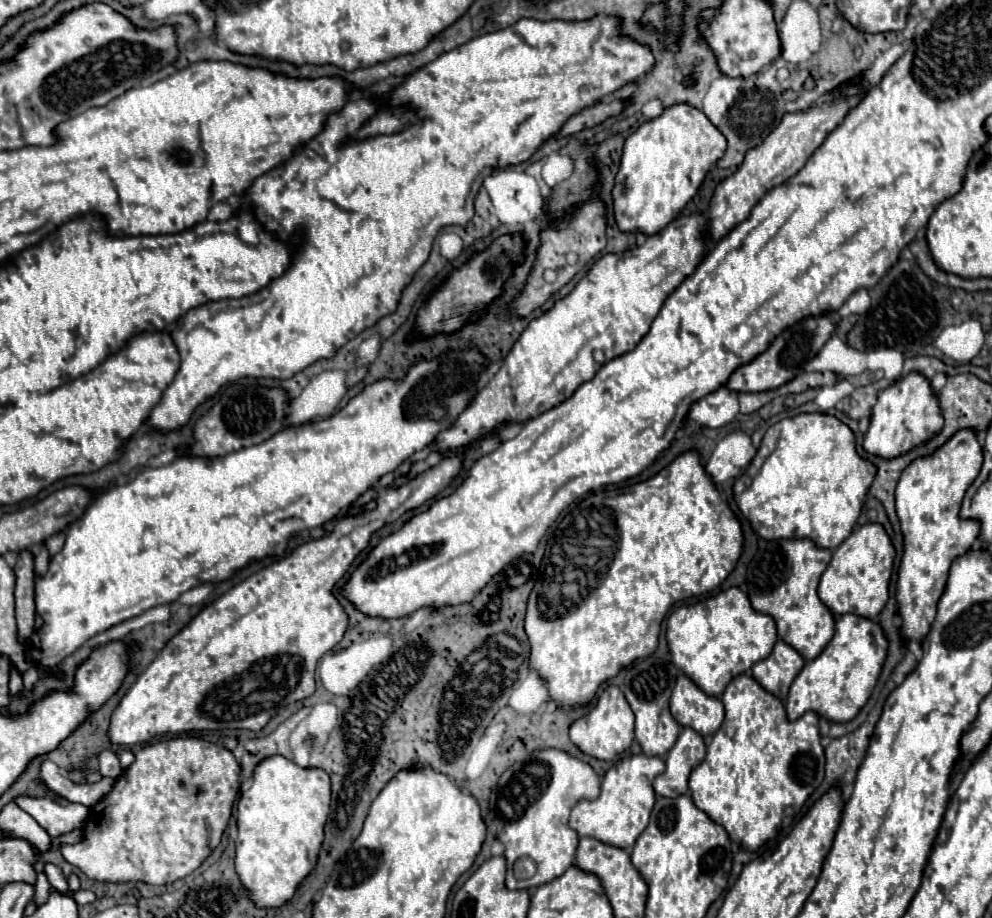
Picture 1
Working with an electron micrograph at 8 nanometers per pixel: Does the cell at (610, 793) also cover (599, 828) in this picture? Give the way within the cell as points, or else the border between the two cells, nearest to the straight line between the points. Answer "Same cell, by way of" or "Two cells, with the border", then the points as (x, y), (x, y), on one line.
Same cell, by way of (607, 811)

